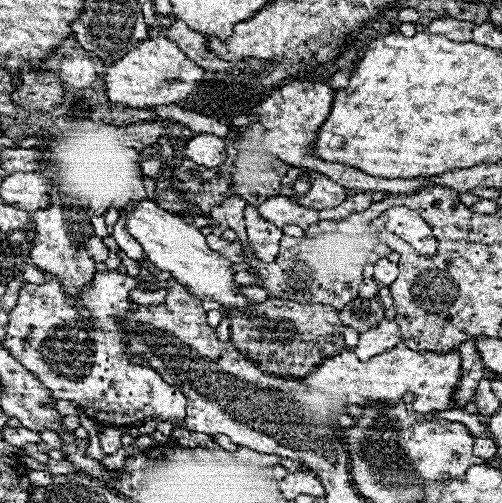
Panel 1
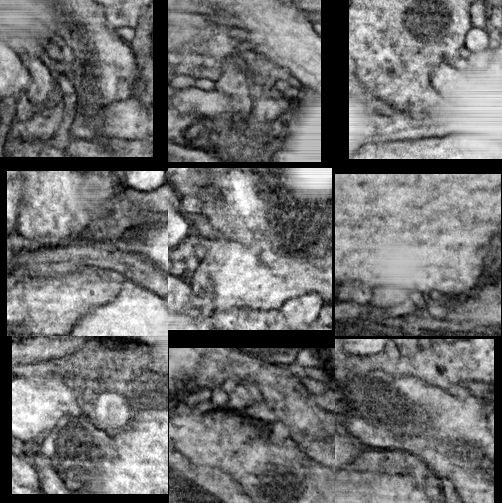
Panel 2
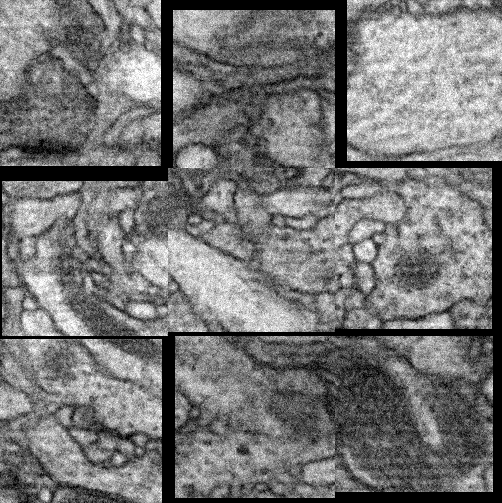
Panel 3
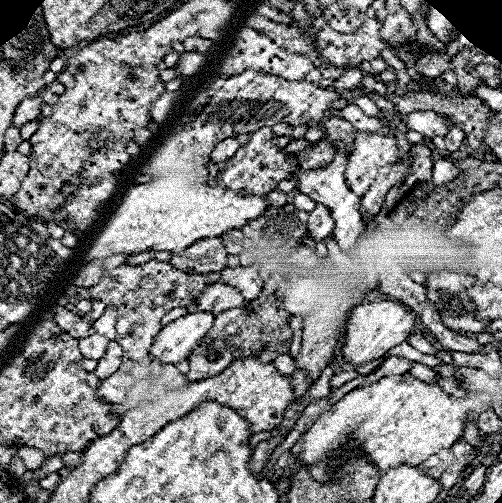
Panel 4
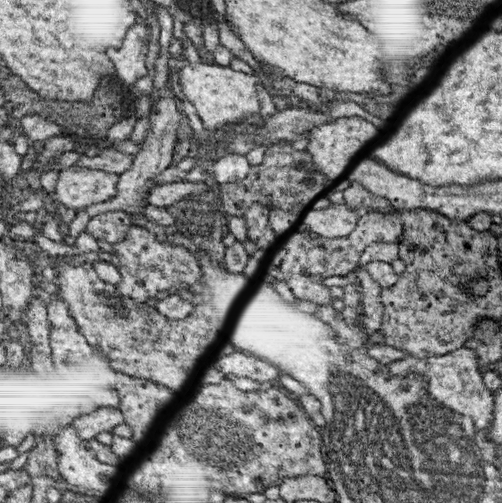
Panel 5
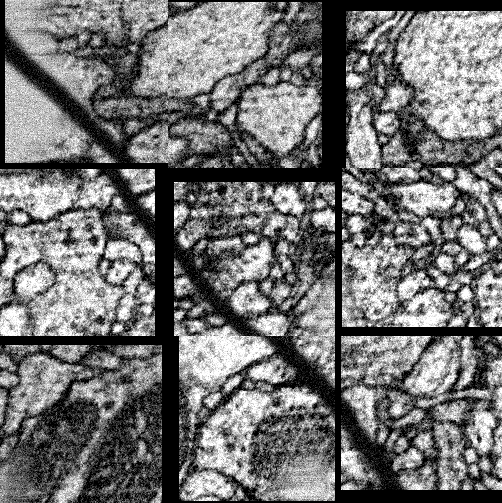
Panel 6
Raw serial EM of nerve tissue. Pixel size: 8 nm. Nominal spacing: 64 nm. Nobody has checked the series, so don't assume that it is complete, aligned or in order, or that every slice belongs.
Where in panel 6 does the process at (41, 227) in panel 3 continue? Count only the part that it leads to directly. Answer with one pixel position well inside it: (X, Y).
(421, 199)

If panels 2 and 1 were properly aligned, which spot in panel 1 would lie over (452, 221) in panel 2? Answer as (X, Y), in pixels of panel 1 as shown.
(394, 106)

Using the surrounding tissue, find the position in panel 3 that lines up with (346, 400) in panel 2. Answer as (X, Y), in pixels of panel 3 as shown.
(334, 412)

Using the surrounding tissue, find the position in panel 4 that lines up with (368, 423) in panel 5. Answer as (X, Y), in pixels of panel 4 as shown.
(23, 270)

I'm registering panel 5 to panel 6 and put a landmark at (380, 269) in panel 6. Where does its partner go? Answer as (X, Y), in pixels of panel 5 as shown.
(136, 258)

